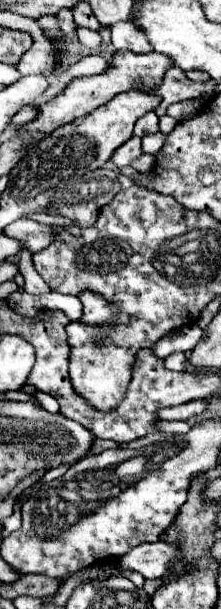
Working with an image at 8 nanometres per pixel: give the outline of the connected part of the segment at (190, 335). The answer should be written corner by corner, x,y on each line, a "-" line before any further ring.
188,325
188,327
182,327
182,329
176,329
176,331
168,333
152,349
158,357
166,359
174,351
182,351
182,353
192,351
202,335
204,335
204,331
198,325

